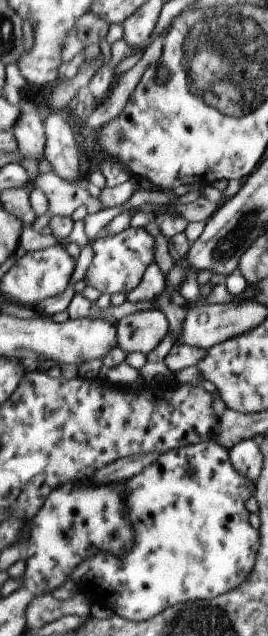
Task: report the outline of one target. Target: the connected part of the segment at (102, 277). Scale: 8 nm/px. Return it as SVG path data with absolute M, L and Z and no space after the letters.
M143 228L128 229L104 238L98 238L93 243L94 256L85 274L87 286L97 288L102 293L130 292L142 280L146 269L155 260L155 240Z

